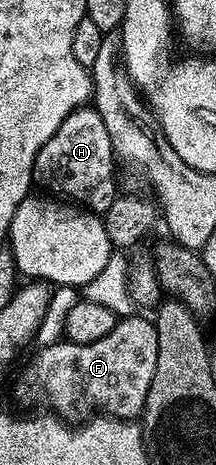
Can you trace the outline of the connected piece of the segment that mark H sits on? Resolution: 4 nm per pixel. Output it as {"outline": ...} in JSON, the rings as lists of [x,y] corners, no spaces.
{"outline":[[[81,106],[64,119],[42,150],[38,150],[32,167],[32,179],[37,189],[83,206],[90,212],[102,214],[110,210],[118,195],[116,184],[112,181],[112,160],[112,143],[110,134],[106,134],[102,114],[98,114],[95,107]]]}

